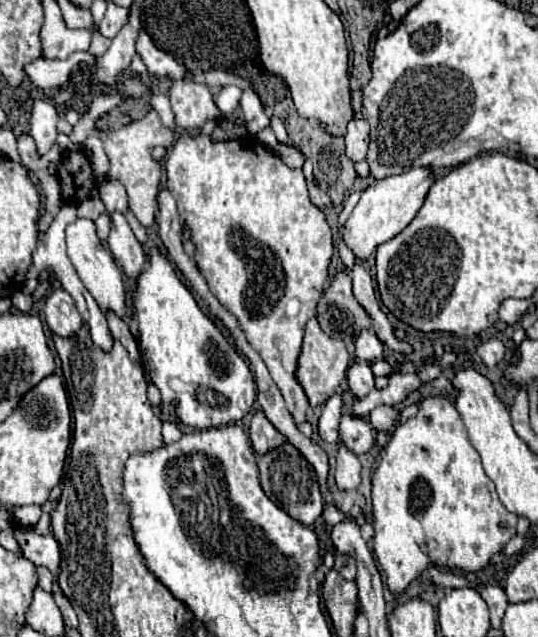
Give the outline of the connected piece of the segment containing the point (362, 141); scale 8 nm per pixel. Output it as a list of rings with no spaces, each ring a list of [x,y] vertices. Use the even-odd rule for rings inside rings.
[[[351,119],[345,133],[345,155],[351,161],[363,161],[369,147],[369,123],[365,119]]]

